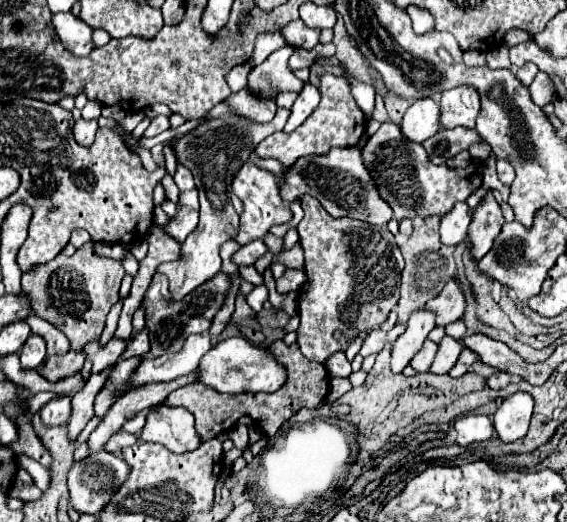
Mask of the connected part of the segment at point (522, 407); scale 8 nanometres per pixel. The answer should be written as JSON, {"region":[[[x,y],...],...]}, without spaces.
{"region":[[[529,393],[509,395],[493,415],[493,427],[503,443],[523,439],[533,413],[533,397]]]}

